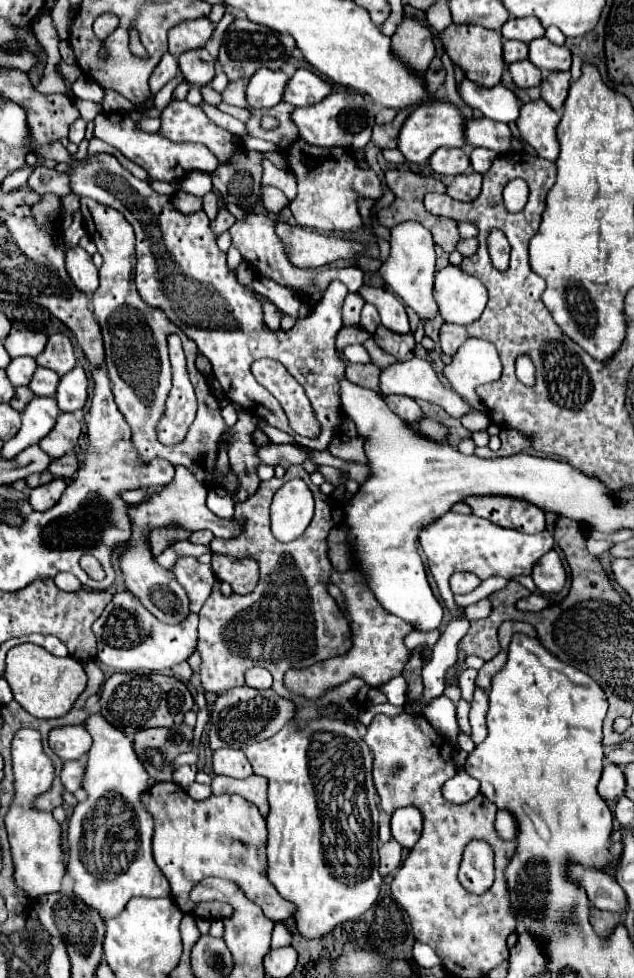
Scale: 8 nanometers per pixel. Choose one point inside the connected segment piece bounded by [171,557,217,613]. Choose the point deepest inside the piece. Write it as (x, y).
(198, 578)

